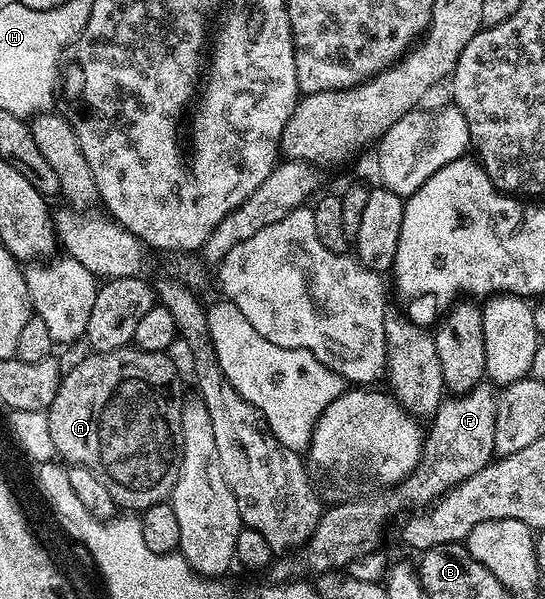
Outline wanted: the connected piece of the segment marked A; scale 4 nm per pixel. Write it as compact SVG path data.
M130 344L120 350L104 351L102 353L93 352L86 359L76 364L75 367L67 369L63 373L62 382L58 386L58 391L52 400L50 409L45 411L46 419L48 420L48 432L52 432L52 444L54 445L55 455L63 463L87 466L89 470L94 470L97 474L101 474L108 492L112 492L114 503L119 507L127 506L125 508L127 511L141 512L147 510L149 506L155 506L157 502L167 501L171 497L173 486L176 484L178 476L180 457L179 426L181 424L181 412L184 403L182 384L184 382L179 377L178 370L164 352L157 354L147 350L139 350Z

